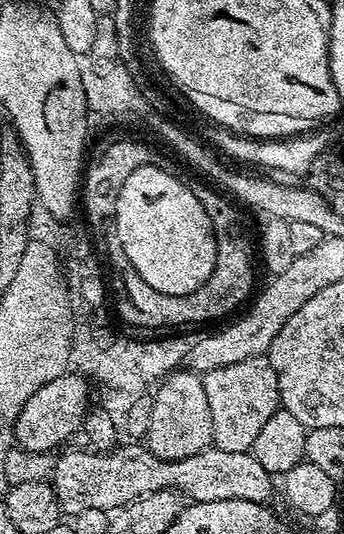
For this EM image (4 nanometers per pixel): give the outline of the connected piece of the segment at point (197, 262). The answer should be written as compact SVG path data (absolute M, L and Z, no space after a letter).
M147 165L138 167L126 179L122 195L118 195L115 240L150 287L166 296L178 296L202 287L214 271L216 236L196 193L168 171L159 165Z

